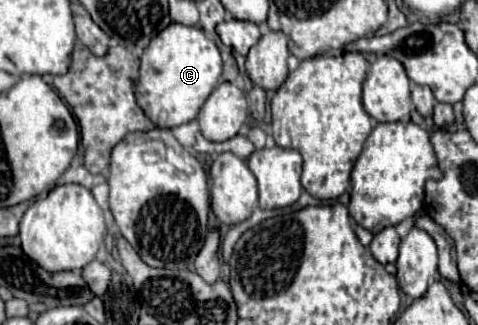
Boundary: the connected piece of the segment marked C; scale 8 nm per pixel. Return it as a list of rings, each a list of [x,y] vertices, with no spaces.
[[[170,23],[144,49],[134,95],[142,111],[156,127],[172,129],[196,119],[202,103],[220,83],[220,73],[222,59],[216,43],[210,41],[198,27]]]

